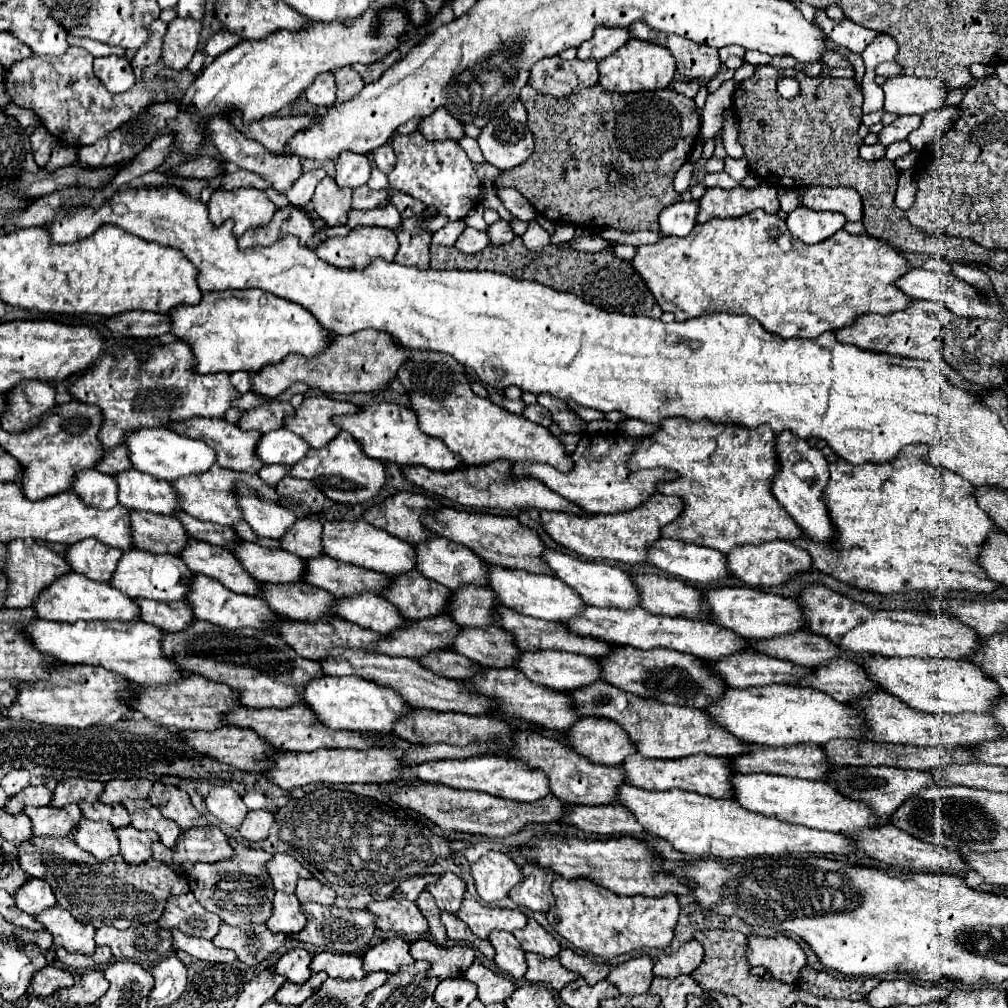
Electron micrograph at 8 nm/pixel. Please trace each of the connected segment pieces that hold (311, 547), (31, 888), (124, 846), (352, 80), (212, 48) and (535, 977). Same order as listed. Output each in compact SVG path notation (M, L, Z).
M302 518L286 532L286 536L278 538L278 544L282 550L290 554L302 558L314 558L322 556L320 536L322 536L322 522L312 518Z
M28 878L14 894L14 900L22 912L28 912L32 916L34 912L42 912L42 908L56 906L56 898L50 884L46 884L46 880L40 878L38 880Z
M124 826L124 828L116 828L114 830L118 840L120 840L120 856L126 862L136 862L140 864L142 860L148 860L152 856L152 842L158 840L156 832L150 830L136 830L132 826Z
M350 66L334 70L334 78L336 78L336 86L338 86L336 100L340 100L340 102L350 100L352 96L356 96L364 88L364 80Z
M220 30L220 32L212 34L212 38L206 42L206 54L210 54L212 58L216 58L218 54L230 50L236 44L238 44L238 36L234 36L232 32Z
M526 952L526 964L528 964L528 972L524 978L534 984L550 986L552 990L560 990L570 980L578 978L576 972L562 968L562 964L558 964L556 958L544 958L534 952Z

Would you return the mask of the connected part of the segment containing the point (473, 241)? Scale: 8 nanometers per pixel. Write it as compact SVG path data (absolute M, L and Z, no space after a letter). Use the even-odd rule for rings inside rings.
M466 228L460 236L458 236L458 240L454 242L454 246L460 250L460 252L464 252L464 254L476 254L476 252L480 252L480 250L484 250L486 246L488 246L488 236L486 236L486 232L480 232L480 230L474 230L474 228Z

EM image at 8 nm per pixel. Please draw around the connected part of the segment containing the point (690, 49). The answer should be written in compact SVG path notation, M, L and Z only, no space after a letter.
M634 22L630 28L630 36L666 46L676 60L680 76L684 76L686 80L710 80L720 70L718 50L706 44L696 44L692 40L686 40L684 36L666 36L662 32L648 30L644 22Z

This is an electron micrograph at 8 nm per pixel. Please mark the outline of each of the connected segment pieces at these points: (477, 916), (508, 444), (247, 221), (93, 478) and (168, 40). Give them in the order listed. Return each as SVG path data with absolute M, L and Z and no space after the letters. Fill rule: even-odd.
M464 898L456 916L462 918L462 922L466 922L478 938L488 938L492 930L514 932L526 926L526 916L520 910L498 908L498 906L488 908L474 898Z
M408 350L408 360L398 368L396 380L406 388L410 406L416 412L418 426L424 434L444 440L444 444L460 456L462 464L476 466L490 460L510 462L544 462L560 472L572 468L572 458L562 450L562 442L548 428L512 414L488 398L472 392L466 378L466 366L444 352Z
M216 188L208 202L212 224L220 226L224 220L234 220L234 234L242 236L248 228L268 224L276 212L276 206L268 200L266 192L256 188L226 190Z
M88 468L88 470L78 472L78 474L72 478L70 490L72 490L86 506L92 506L92 508L98 508L98 510L110 510L110 508L114 508L114 506L118 504L118 498L116 498L116 494L118 494L118 484L114 484L114 476L106 476L106 474L98 472L98 470L90 470L90 468Z
M176 18L168 24L168 32L164 36L164 48L162 48L162 62L174 70L182 70L190 64L198 40L200 40L202 22L196 20L182 20Z

